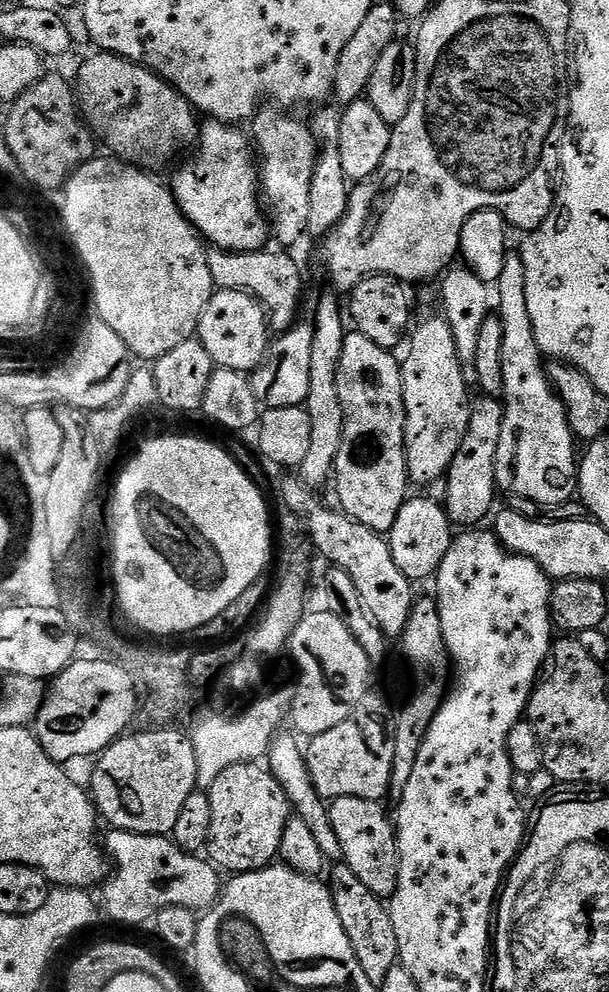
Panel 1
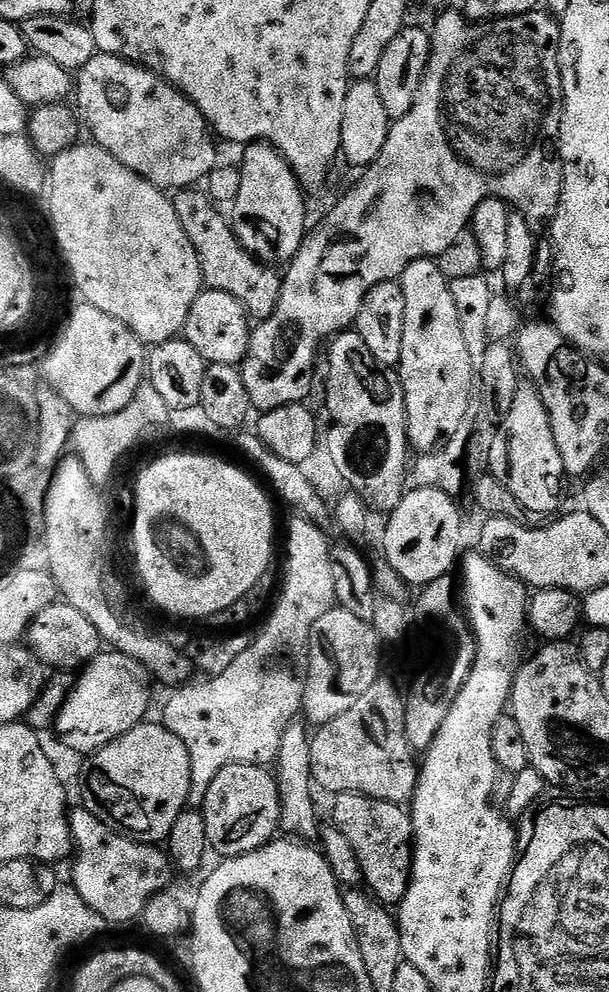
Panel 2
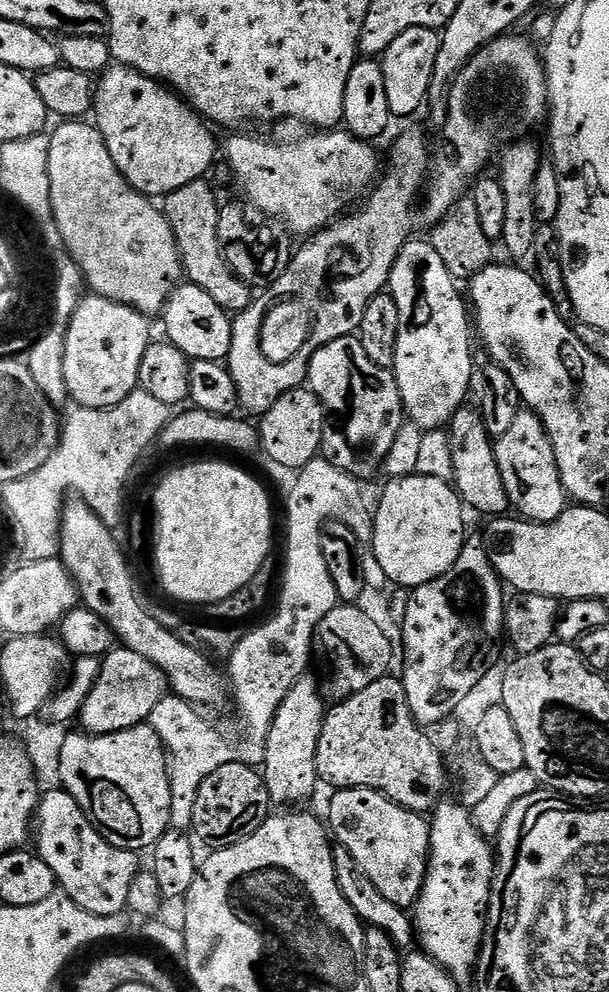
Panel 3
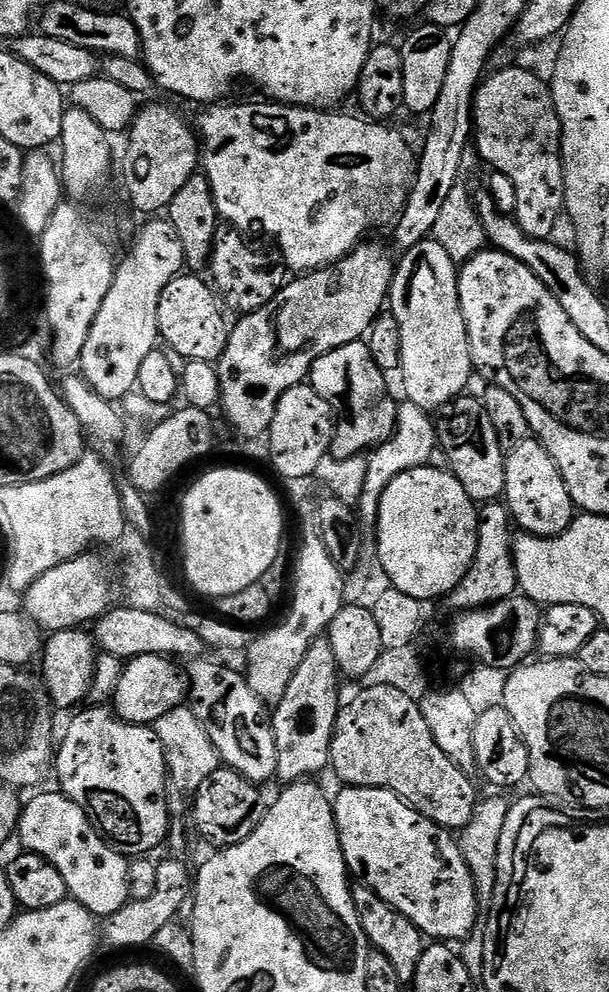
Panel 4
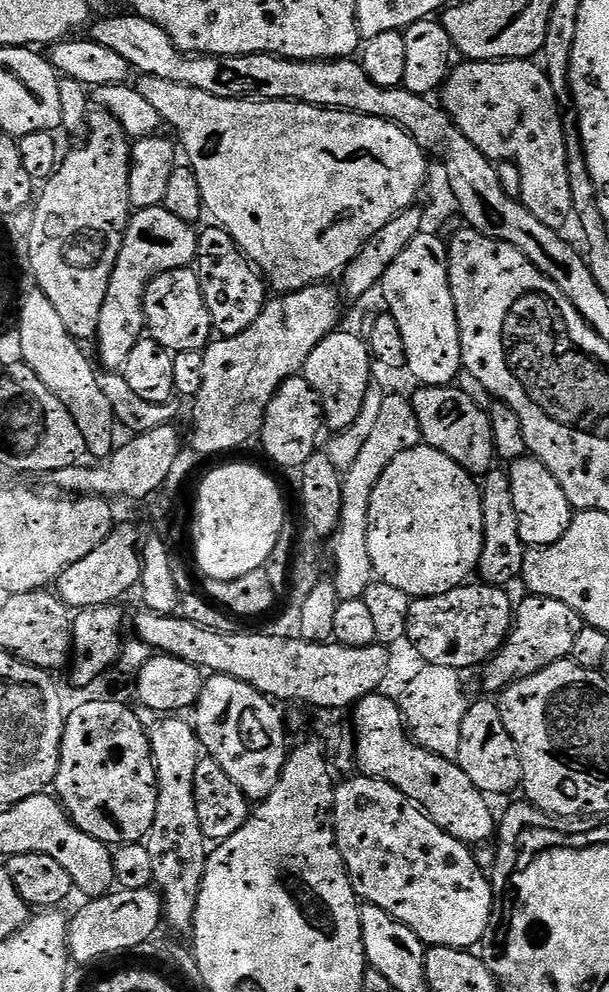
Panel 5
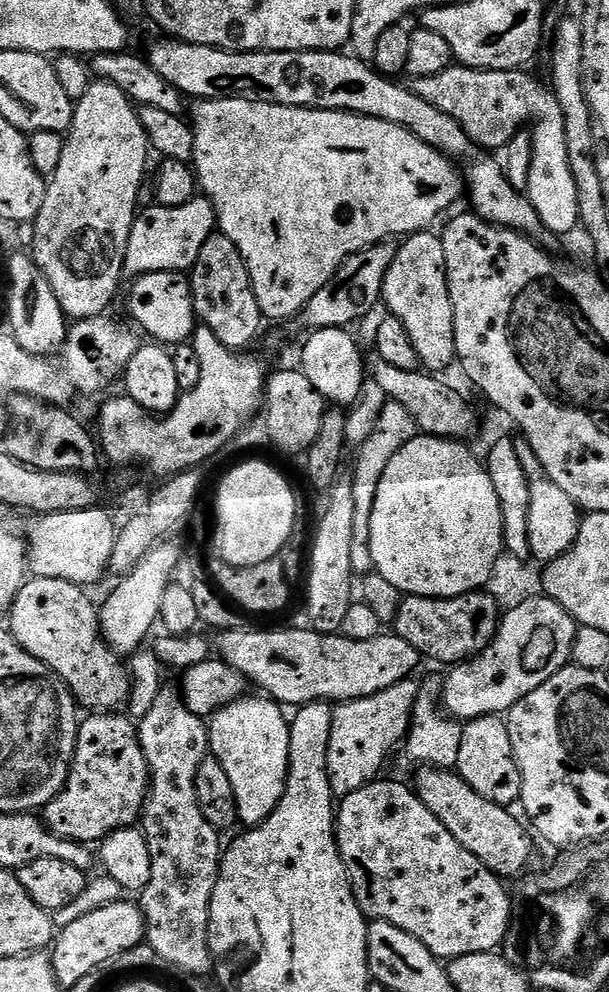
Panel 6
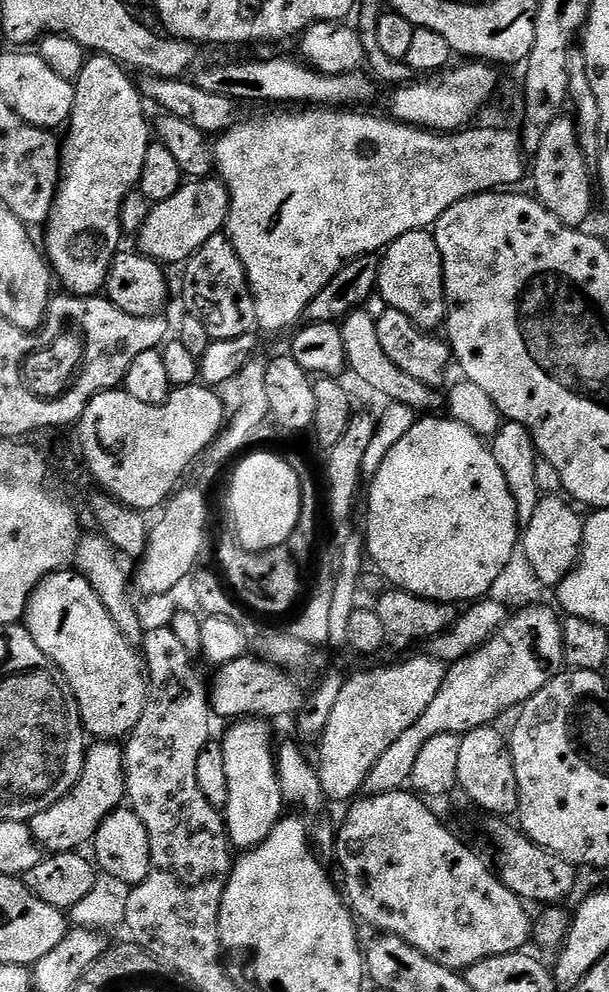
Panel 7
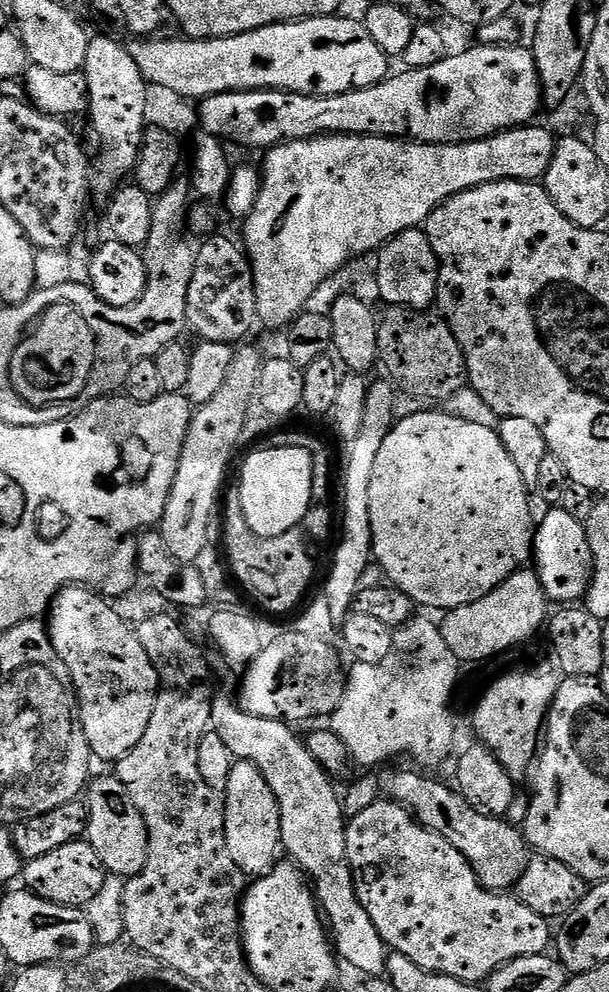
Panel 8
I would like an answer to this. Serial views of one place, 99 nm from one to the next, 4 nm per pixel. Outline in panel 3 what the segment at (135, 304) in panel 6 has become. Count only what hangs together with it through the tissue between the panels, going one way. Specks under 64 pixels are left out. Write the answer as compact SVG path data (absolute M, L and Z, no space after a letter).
M187 282L181 283L168 300L162 313L164 320L164 332L167 343L173 344L189 361L215 360L224 362L228 359L228 351L232 345L232 321L233 317L206 294L198 286Z

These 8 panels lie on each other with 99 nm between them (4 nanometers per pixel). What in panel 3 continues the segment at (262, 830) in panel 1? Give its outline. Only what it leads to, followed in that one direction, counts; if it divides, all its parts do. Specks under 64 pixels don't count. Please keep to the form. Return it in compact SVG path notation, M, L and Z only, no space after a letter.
M232 763L218 767L202 782L194 798L191 831L197 841L205 840L209 849L225 848L254 834L254 830L258 830L269 815L270 801L263 775L250 765Z

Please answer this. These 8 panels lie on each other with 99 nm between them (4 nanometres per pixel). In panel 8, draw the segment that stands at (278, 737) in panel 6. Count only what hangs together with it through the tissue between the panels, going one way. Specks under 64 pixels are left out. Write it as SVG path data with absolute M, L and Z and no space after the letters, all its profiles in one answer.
M241 760L234 766L234 770L230 770L230 782L222 795L230 855L245 877L265 876L271 868L276 867L282 856L279 806L274 798L274 790L266 786L266 778L262 778L253 764Z

